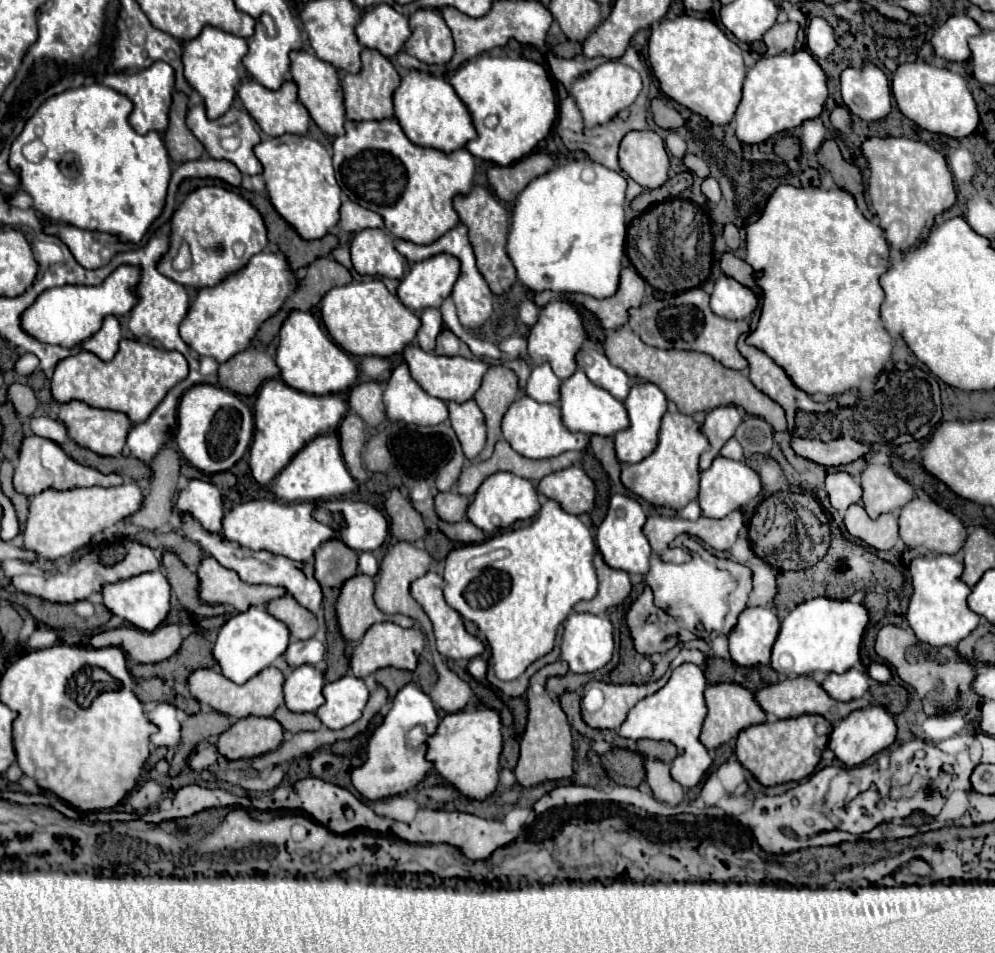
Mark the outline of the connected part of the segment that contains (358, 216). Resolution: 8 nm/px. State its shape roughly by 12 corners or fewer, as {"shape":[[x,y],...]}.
{"shape":[[352,200],[342,202],[338,226],[346,234],[386,230],[384,220]]}

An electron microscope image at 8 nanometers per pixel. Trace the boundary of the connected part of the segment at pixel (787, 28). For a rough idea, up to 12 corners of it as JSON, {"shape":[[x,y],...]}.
{"shape":[[798,22],[774,24],[764,34],[768,54],[792,52]]}

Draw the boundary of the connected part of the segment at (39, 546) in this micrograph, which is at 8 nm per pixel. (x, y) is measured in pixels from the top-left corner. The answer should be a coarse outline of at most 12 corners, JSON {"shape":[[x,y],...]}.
{"shape":[[136,482],[44,490],[24,546],[56,560],[142,508]]}

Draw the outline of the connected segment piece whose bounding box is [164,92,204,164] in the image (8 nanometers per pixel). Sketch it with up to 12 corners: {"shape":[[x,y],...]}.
{"shape":[[176,92],[164,132],[176,164],[198,160],[200,140],[186,126],[188,96]]}

